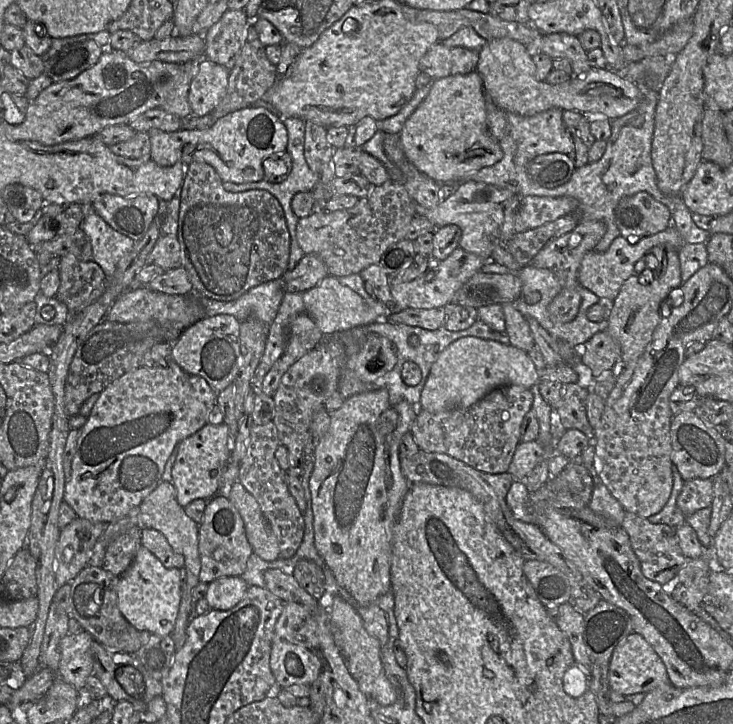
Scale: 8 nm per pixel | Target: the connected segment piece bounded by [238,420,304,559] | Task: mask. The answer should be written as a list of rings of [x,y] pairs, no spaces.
[[[273,420],[263,425],[252,425],[246,455],[239,464],[238,480],[256,499],[263,515],[269,521],[278,540],[280,557],[288,559],[295,555],[302,543],[304,517],[288,490],[285,481],[286,472],[280,468],[275,458],[275,451],[280,444],[277,427]]]

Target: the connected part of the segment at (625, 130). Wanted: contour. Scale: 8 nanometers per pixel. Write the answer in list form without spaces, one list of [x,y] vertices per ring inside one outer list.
[[[659,82],[635,83],[641,92],[638,106],[631,112],[611,120],[611,135],[607,140],[607,147],[602,158],[597,162],[589,162],[578,167],[570,180],[557,188],[541,189],[530,188],[524,184],[508,184],[508,189],[519,197],[546,196],[572,197],[578,202],[578,216],[580,222],[602,221],[606,225],[606,233],[596,244],[594,250],[605,252],[611,243],[620,234],[615,223],[615,208],[619,201],[638,192],[647,192],[657,201],[666,205],[671,213],[672,224],[687,244],[706,243],[710,232],[700,229],[692,218],[692,212],[685,205],[680,195],[668,196],[660,191],[657,184],[657,175],[653,167],[652,141],[655,129],[655,114],[659,97]]]

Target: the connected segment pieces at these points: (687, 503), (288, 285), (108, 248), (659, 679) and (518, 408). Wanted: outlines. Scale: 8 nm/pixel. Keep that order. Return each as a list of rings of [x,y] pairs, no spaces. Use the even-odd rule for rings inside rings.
[[[711,478],[684,481],[677,498],[677,507],[685,517],[688,517],[700,509],[711,506],[713,491],[714,484]]]
[[[304,255],[297,265],[283,274],[285,292],[305,292],[328,275],[325,264],[315,255]]]
[[[89,212],[80,228],[90,239],[92,260],[102,268],[107,278],[111,277],[118,262],[131,251],[135,241],[116,231],[96,212]]]
[[[636,632],[628,635],[614,649],[609,664],[608,682],[611,690],[623,696],[646,694],[659,686],[671,684],[661,658],[644,637]]]
[[[510,385],[497,388],[468,408],[430,413],[417,409],[411,425],[419,449],[444,453],[476,470],[499,474],[508,472],[515,450],[520,443],[521,424],[533,404],[531,389]]]

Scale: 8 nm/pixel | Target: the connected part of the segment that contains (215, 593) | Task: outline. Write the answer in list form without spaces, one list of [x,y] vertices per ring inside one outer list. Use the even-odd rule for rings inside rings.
[[[240,576],[220,577],[208,584],[205,599],[210,609],[229,610],[243,599],[248,588]]]

